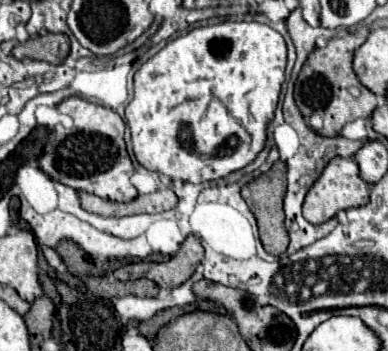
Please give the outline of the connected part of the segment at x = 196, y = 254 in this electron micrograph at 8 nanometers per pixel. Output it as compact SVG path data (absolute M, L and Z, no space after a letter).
M186 237L186 241L182 243L180 251L166 263L130 263L124 267L118 267L114 271L116 279L120 281L132 281L132 279L152 279L154 283L158 283L162 289L170 289L170 287L178 287L178 283L184 283L186 279L190 279L190 275L194 273L196 265L200 263L200 259L204 257L204 247L200 245L200 241L196 237Z

